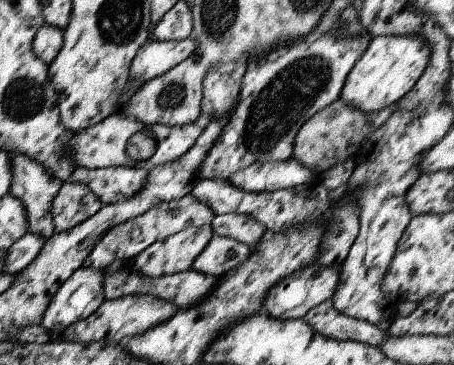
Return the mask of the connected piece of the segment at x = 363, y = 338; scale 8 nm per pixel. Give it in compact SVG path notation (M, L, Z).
M332 298L325 299L313 307L303 318L314 332L326 339L368 343L378 348L388 337L388 333L377 325L339 312L334 307Z

